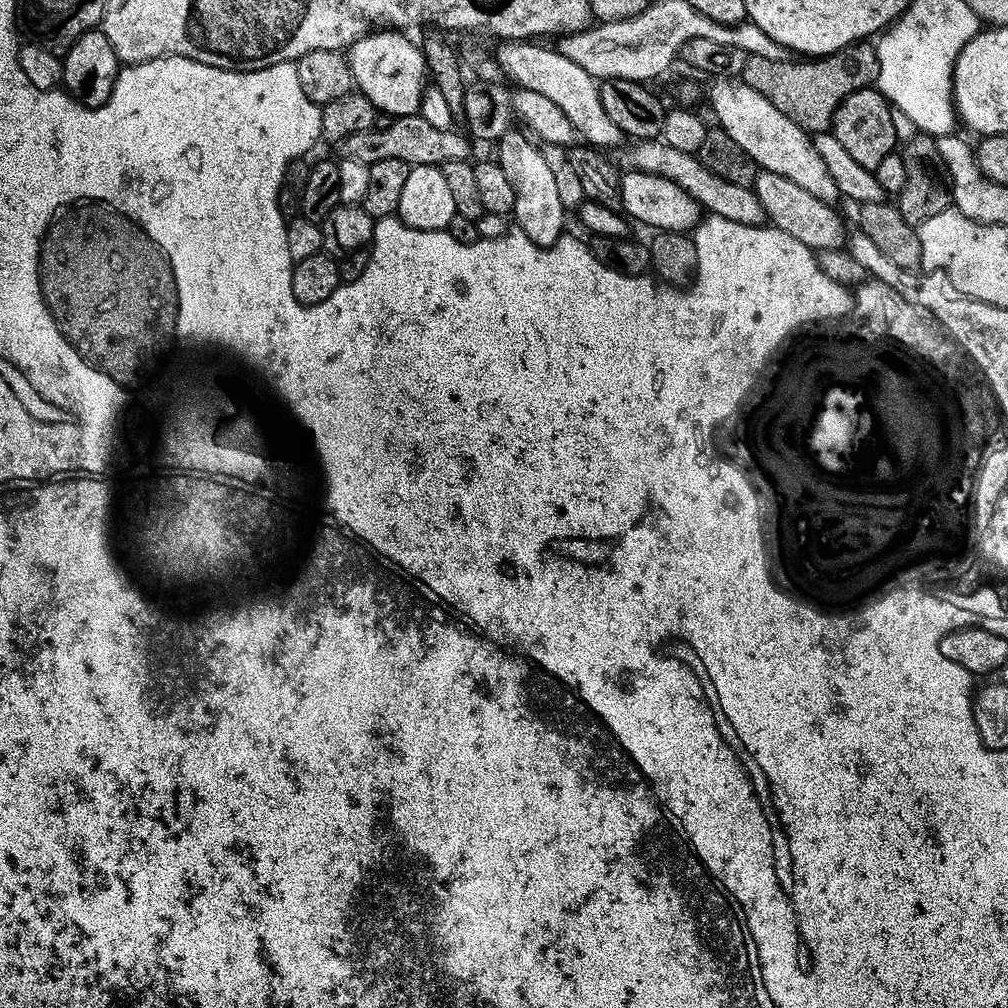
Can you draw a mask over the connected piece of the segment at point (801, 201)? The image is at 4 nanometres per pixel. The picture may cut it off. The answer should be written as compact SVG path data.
M757 171L754 191L758 202L762 202L762 210L771 227L790 234L790 238L798 238L801 246L819 250L838 248L845 243L844 224L832 210L833 205L822 198L814 198L814 194L802 190L802 186L795 182L790 182L790 178L782 178L782 174L773 172Z

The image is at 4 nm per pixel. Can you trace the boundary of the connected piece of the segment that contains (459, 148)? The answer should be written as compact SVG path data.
M419 114L398 116L388 123L392 124L386 125L385 128L375 126L365 132L351 133L339 143L338 151L341 152L339 155L366 165L382 162L385 158L398 158L409 166L414 164L443 166L446 162L458 162L471 157L473 141L463 131L460 133L452 128L439 129L426 122Z

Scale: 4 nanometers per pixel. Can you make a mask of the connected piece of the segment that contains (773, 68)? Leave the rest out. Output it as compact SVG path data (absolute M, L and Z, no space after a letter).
M857 42L829 56L800 58L797 59L797 64L794 60L792 58L775 60L774 58L749 56L739 79L746 86L750 86L750 90L758 90L758 94L762 94L762 98L766 98L766 102L770 102L770 106L774 106L780 113L786 114L786 118L790 118L790 122L794 122L809 134L827 133L831 129L832 119L840 103L858 90L873 87L880 69L876 45L872 42Z

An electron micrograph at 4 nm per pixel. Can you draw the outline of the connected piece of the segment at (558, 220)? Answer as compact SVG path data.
M508 131L498 141L500 147L498 162L502 166L502 174L506 174L510 186L514 186L514 206L511 215L514 217L515 227L524 232L526 238L530 238L530 242L534 242L540 248L549 248L565 235L566 211L561 199L558 198L557 183L554 182L549 164L543 158L541 145L535 139L525 135L523 131L520 131L521 133L516 131Z

